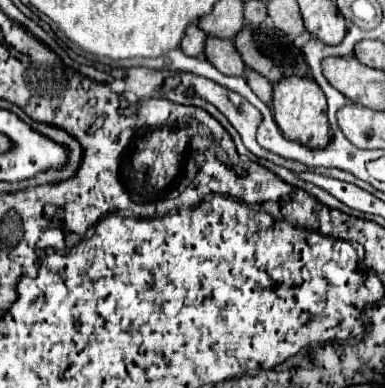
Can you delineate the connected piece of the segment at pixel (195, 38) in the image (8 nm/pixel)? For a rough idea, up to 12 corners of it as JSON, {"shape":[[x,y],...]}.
{"shape":[[188,27],[180,47],[190,57],[204,55],[206,35]]}

